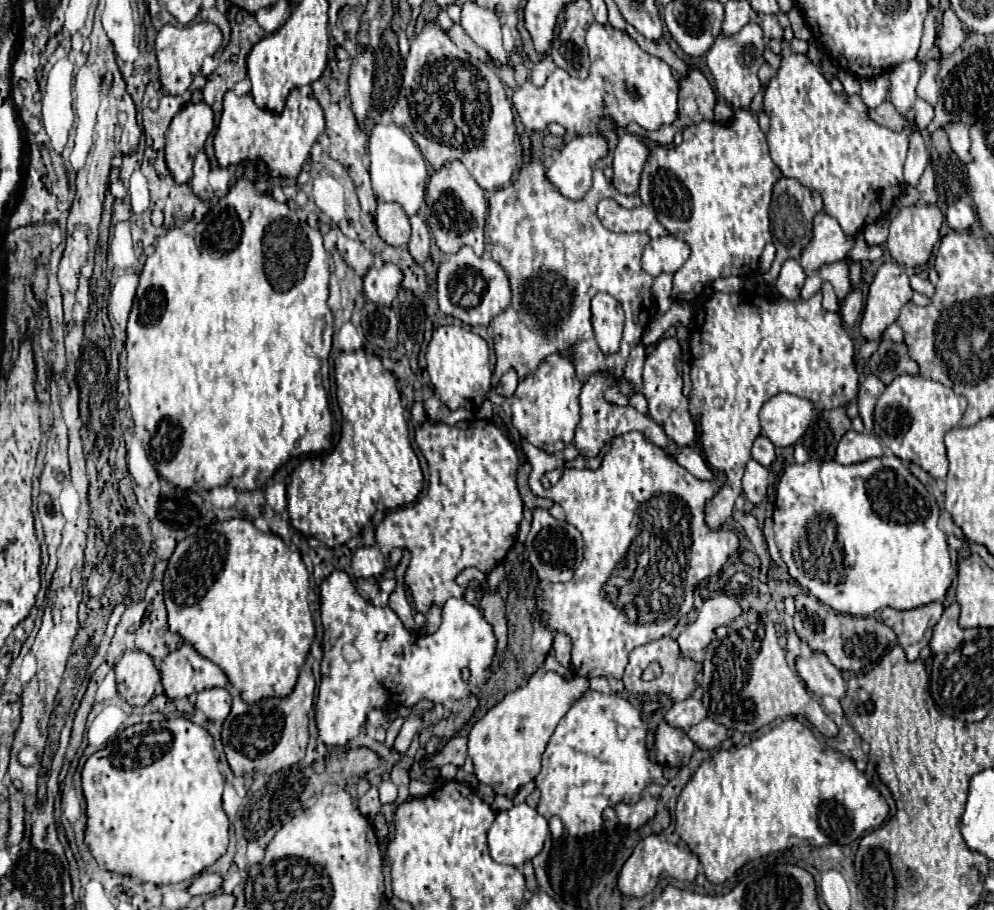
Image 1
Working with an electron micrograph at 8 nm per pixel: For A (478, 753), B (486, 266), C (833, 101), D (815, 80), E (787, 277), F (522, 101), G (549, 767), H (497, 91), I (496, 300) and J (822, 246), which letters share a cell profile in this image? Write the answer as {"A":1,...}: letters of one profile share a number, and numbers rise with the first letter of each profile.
{"A":1,"B":2,"C":3,"D":3,"E":4,"F":5,"G":6,"H":7,"I":2,"J":8}

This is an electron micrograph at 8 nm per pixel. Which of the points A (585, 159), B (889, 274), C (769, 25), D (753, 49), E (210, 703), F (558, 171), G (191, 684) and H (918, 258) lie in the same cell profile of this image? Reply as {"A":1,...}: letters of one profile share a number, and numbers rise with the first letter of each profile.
{"A":1,"B":2,"C":3,"D":4,"E":5,"F":1,"G":6,"H":7}

